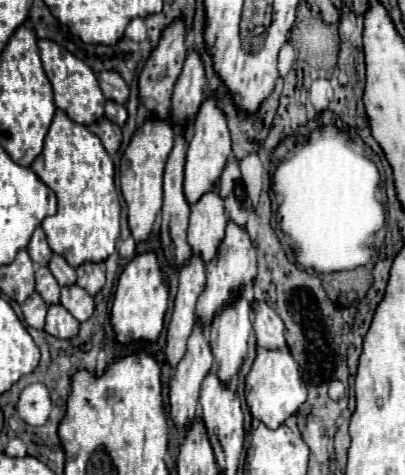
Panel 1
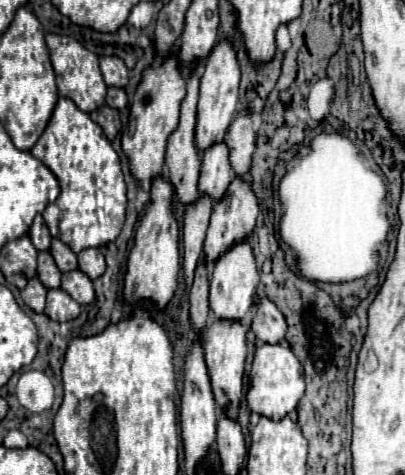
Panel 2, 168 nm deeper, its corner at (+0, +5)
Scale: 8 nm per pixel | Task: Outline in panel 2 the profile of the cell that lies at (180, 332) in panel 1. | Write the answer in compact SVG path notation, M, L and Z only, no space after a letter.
M199 196L195 202L185 206L185 220L183 220L183 270L187 288L193 282L195 266L203 254L205 232L209 226L213 200L209 196Z

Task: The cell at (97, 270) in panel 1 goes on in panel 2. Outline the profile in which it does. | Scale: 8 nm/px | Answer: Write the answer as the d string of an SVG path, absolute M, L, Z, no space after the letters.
M85 248L79 252L79 270L91 280L97 280L105 272L105 256L101 248Z

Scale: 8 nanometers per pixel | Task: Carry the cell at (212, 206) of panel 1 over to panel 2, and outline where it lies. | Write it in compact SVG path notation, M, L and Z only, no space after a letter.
M217 142L205 148L201 156L201 176L199 176L199 192L209 194L213 200L221 198L235 178L233 168L229 166L229 148L225 142Z

